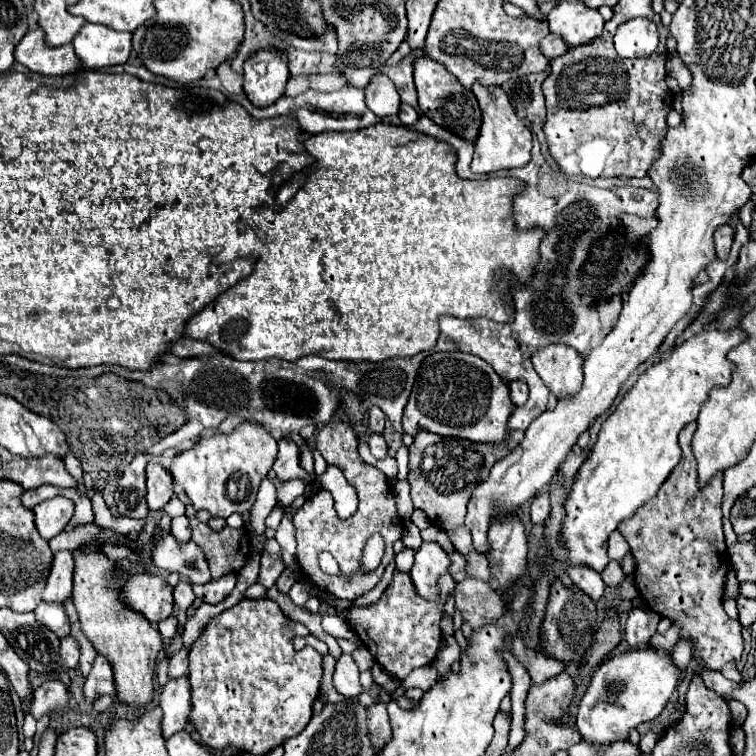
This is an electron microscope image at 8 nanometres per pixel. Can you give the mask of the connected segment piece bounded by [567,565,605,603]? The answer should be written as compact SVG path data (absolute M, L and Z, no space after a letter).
M573 567L573 569L567 569L567 575L571 577L571 581L583 591L587 593L595 603L603 597L603 591L605 591L605 583L601 579L599 573L591 573L591 569L585 569L585 567Z

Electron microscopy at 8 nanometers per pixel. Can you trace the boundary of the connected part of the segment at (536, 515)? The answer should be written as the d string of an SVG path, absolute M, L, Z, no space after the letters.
M541 493L531 501L531 519L533 519L533 523L543 525L549 517L549 511L551 511L551 503L549 503L547 493Z

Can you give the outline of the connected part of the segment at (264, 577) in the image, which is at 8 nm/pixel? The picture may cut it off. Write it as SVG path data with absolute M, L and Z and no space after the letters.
M263 551L261 555L261 573L259 573L259 583L269 589L275 585L277 577L281 575L281 571L285 569L285 563L279 555L271 555L267 551Z

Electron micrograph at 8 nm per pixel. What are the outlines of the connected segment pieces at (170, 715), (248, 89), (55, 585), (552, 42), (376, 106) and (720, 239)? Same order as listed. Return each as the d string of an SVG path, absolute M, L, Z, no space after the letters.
M187 677L171 679L163 689L161 689L161 701L163 709L163 721L161 721L161 731L163 737L169 739L177 731L185 729L187 719L189 719L189 709L191 709L191 685Z
M263 47L255 51L243 63L243 91L257 107L273 105L285 93L289 79L287 55L275 47Z
M59 551L53 559L53 569L49 573L43 599L51 603L65 603L73 593L73 555L71 551Z
M549 33L549 35L541 41L541 51L545 53L547 59L559 57L559 55L563 55L567 49L569 49L569 45L563 41L563 37L559 37L559 35L555 35L555 33Z
M377 73L365 87L365 103L377 117L391 117L399 113L399 93L387 75Z
M723 225L721 229L717 229L715 233L715 245L717 245L717 257L725 259L729 255L731 243L733 243L733 235L735 235L735 227L733 225Z

